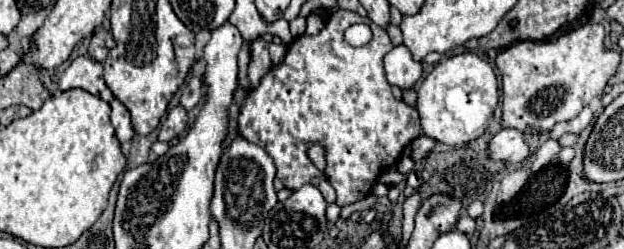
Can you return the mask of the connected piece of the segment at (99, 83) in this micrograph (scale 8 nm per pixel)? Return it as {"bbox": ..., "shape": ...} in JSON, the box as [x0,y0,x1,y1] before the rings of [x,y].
{"bbox":[60,57,107,95],"shape":[[[76,57],[64,75],[60,77],[60,91],[68,89],[84,89],[92,95],[99,95],[101,91],[107,88],[103,79],[103,65],[90,57]]]}

